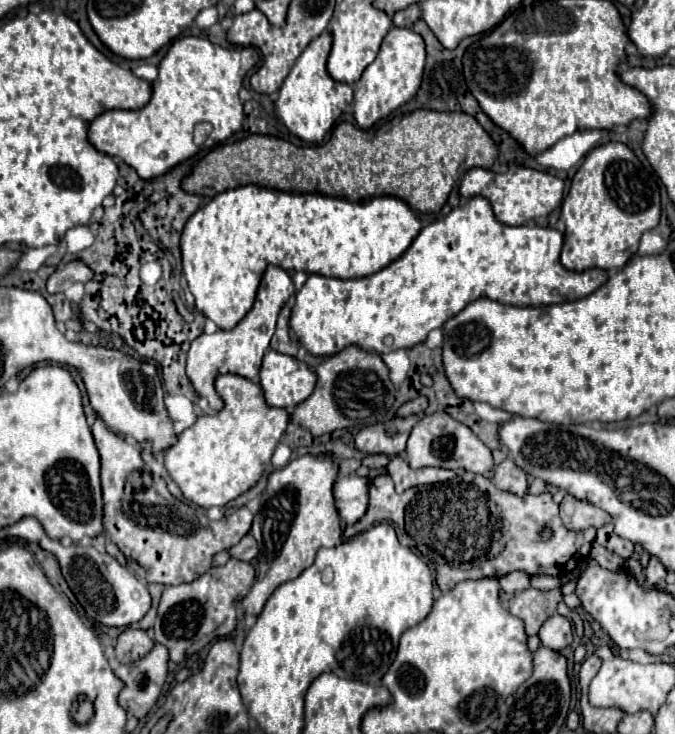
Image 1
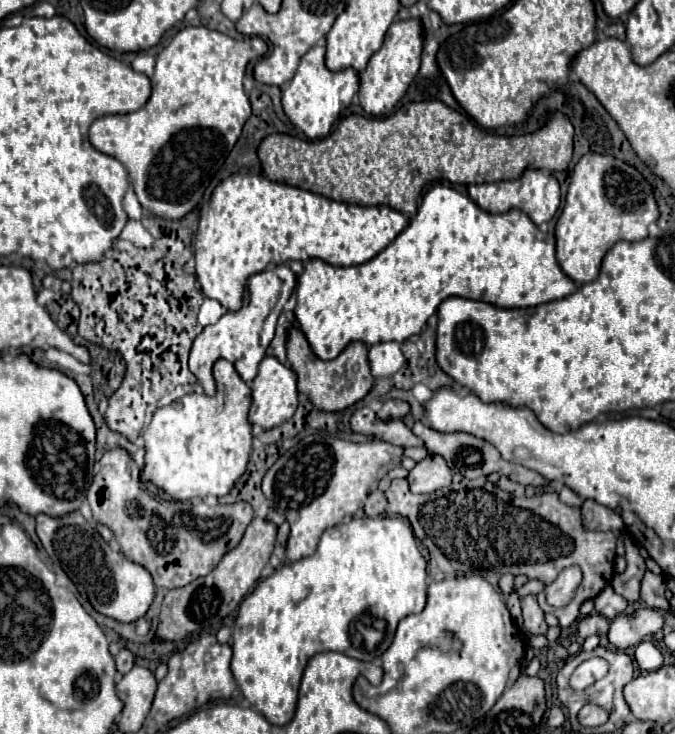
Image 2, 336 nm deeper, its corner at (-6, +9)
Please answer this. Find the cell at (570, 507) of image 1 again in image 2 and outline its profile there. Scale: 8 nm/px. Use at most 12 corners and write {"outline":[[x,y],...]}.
{"outline":[[584,500],[586,530],[622,530],[618,512]]}

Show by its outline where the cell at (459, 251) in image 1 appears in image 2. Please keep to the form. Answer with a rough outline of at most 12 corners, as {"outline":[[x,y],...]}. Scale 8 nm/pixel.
{"outline":[[436,184],[294,308],[334,360],[420,334],[448,296],[530,308],[578,284],[524,212]]}

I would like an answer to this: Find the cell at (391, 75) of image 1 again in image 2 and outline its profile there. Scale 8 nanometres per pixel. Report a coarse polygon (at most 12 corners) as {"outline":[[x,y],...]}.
{"outline":[[398,20],[360,72],[360,106],[394,112],[418,74],[422,22]]}

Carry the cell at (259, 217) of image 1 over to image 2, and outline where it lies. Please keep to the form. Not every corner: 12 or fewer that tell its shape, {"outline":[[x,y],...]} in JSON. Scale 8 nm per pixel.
{"outline":[[230,176],[192,243],[206,298],[242,306],[270,264],[364,264],[406,226],[264,176]]}

